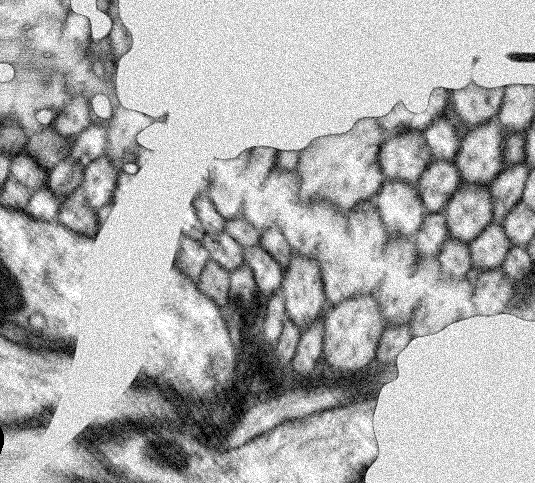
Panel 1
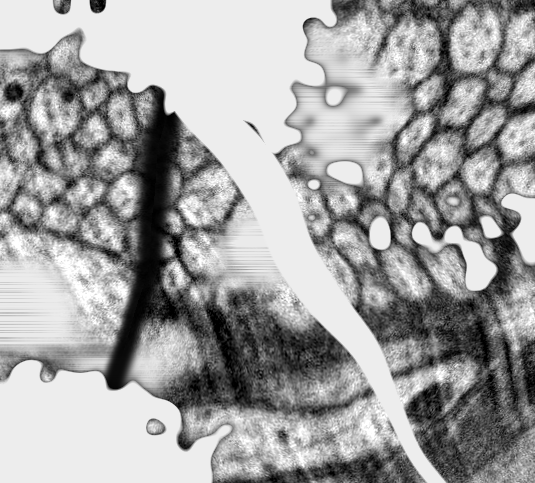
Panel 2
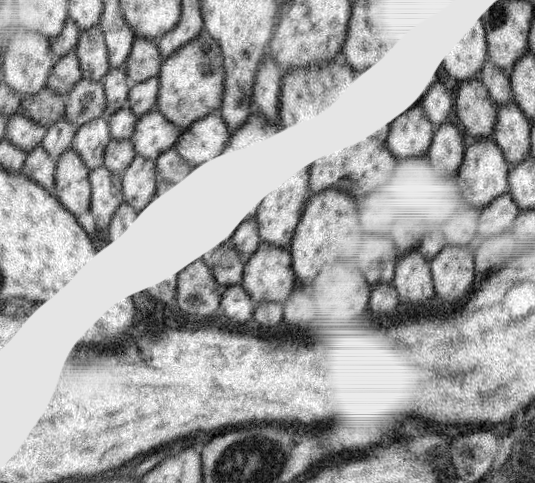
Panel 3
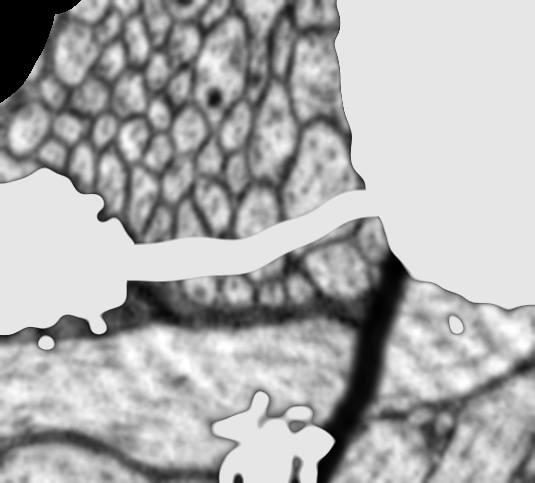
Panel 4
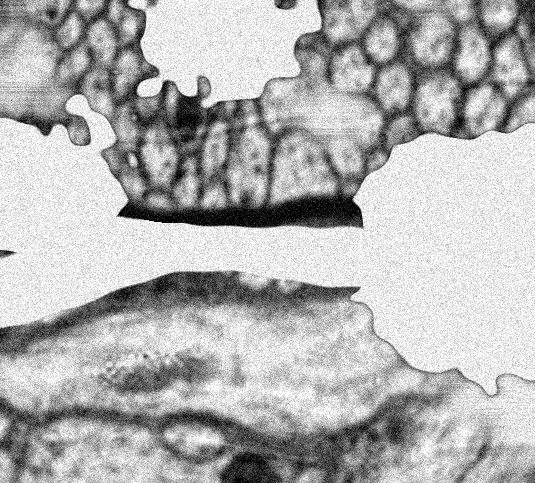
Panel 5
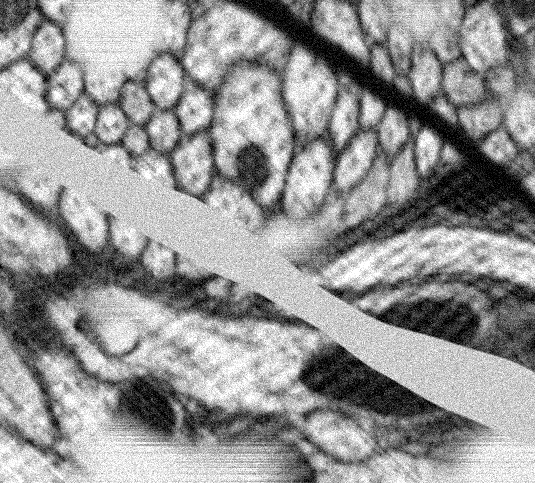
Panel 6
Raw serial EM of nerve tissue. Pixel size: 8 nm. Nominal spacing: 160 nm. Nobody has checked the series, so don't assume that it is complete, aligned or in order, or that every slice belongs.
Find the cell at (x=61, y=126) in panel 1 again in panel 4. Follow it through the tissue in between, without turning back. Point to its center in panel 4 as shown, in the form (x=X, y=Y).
(x=112, y=59)

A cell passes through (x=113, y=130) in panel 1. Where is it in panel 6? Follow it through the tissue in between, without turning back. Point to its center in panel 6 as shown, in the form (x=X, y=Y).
(x=399, y=40)

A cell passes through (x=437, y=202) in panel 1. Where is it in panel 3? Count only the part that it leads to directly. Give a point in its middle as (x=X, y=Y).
(x=445, y=152)

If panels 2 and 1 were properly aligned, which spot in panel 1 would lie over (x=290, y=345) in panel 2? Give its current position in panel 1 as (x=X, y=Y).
(x=351, y=363)

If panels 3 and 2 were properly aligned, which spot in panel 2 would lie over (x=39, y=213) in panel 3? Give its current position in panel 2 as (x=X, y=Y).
(x=55, y=250)

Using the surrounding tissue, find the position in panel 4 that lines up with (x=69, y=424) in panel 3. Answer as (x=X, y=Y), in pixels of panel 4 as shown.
(x=52, y=388)

